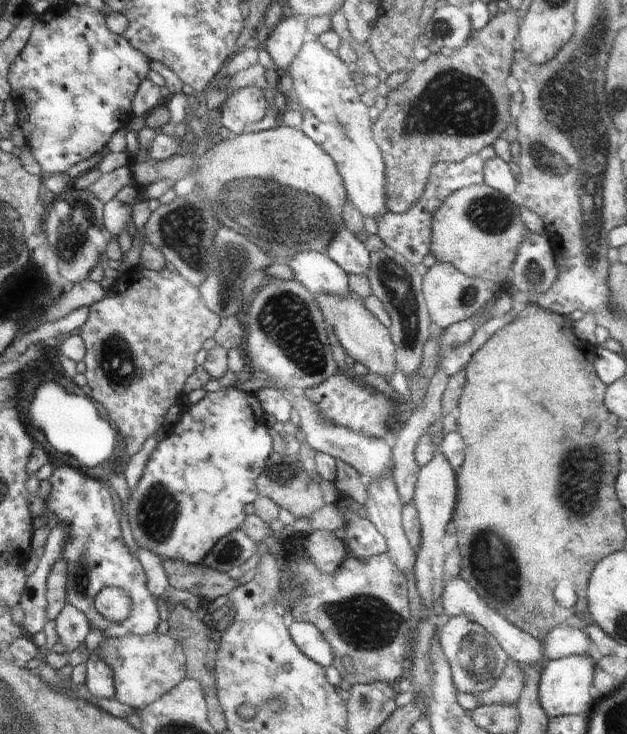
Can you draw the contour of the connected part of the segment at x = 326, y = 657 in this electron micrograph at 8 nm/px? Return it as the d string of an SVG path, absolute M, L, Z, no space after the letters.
M291 620L288 622L288 629L293 641L314 662L323 667L333 663L333 652L329 642L311 622Z

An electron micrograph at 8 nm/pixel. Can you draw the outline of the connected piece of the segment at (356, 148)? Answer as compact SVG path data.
M316 38L309 39L302 45L300 52L296 55L294 62L288 70L292 84L292 102L296 109L303 116L302 129L314 142L322 146L334 159L340 170L340 175L345 183L349 200L352 201L363 216L371 216L375 220L378 217L384 218L387 210L387 192L385 164L383 156L375 140L372 140L370 118L368 118L368 108L360 102L360 96L356 92L355 80L348 76L348 68L330 49Z

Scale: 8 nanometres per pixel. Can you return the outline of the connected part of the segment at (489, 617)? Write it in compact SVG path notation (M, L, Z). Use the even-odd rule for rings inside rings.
M454 577L449 581L445 581L444 590L441 596L442 606L444 607L444 618L455 617L458 615L467 616L470 620L480 624L485 628L496 640L498 649L502 649L513 661L522 661L531 665L542 665L548 661L546 658L544 644L532 635L521 631L518 627L510 624L497 610L489 607L469 586L462 577Z

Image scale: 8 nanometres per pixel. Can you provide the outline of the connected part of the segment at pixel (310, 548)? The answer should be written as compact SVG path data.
M328 529L312 531L308 534L308 544L304 550L308 559L314 561L322 574L333 573L342 561L351 555L347 542L334 531Z

